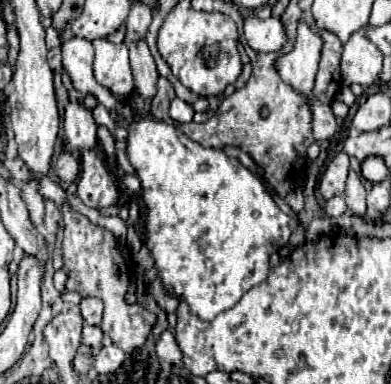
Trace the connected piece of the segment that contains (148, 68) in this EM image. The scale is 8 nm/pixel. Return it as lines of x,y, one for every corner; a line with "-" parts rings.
144,40
128,42
128,48
130,48
130,66
136,82
136,92
140,92
146,100
152,100
158,90
156,88
158,70
154,64
154,58

